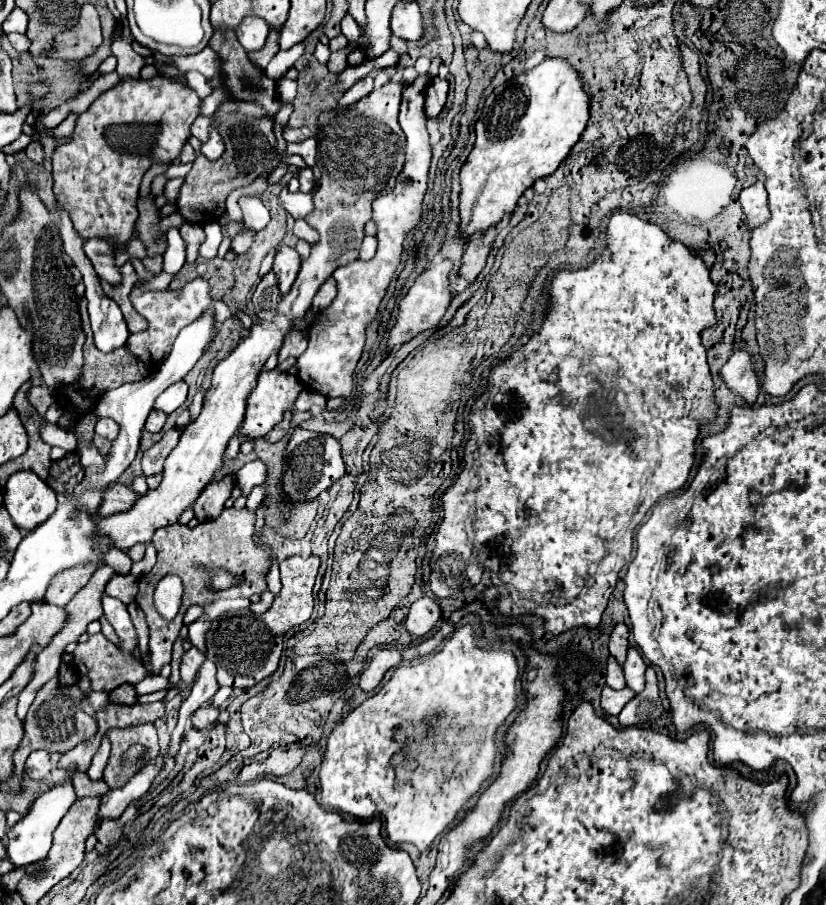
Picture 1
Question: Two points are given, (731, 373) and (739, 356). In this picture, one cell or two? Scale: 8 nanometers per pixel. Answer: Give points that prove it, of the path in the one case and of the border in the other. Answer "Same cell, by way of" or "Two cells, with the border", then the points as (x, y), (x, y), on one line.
Same cell, by way of (736, 365)

